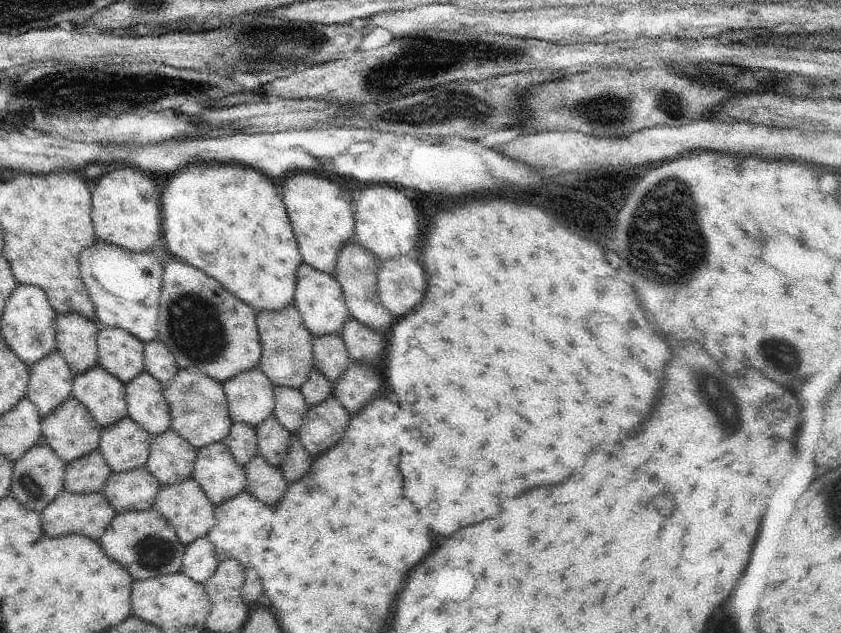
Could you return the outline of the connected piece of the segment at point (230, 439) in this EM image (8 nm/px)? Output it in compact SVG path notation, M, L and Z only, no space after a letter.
M233 423L230 434L223 440L234 460L246 466L258 452L258 432L246 423Z

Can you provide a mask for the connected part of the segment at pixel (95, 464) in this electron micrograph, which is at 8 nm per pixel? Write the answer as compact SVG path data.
M99 449L81 456L66 465L64 488L74 494L90 494L100 492L106 486L112 474Z

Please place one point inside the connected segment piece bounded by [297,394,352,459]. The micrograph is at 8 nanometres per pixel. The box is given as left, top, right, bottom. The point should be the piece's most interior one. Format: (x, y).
(325, 424)

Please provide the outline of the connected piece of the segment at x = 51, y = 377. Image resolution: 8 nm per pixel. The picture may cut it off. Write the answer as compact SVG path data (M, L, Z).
M57 349L29 369L26 396L38 408L41 418L54 412L71 397L74 374Z

